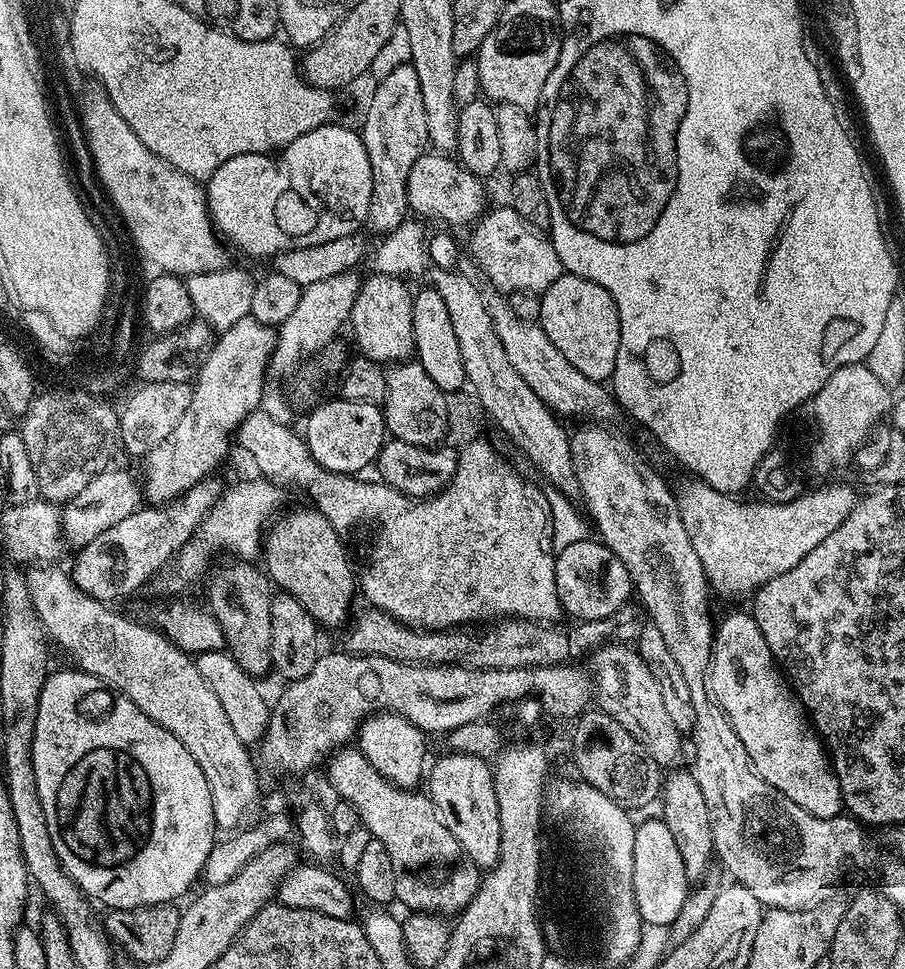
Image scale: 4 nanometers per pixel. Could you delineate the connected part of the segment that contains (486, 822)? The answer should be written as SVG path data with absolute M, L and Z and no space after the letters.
M448 752L433 768L431 765L426 776L426 785L428 784L426 795L434 802L442 822L446 822L446 830L450 830L454 838L458 838L464 855L481 870L490 870L500 857L500 811L498 810L498 798L494 794L493 771L493 765L483 756Z

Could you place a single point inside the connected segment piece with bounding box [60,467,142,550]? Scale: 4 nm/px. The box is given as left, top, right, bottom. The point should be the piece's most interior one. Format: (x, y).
(110, 496)

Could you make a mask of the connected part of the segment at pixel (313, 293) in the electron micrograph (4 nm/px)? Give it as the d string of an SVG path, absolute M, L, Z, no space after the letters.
M351 271L338 274L334 278L322 278L322 282L314 282L309 288L301 291L298 298L298 307L294 309L294 314L290 314L290 318L286 318L286 322L279 325L276 333L276 348L272 351L272 358L268 362L268 376L271 379L280 380L283 376L288 375L291 377L301 367L302 362L315 356L321 348L329 347L336 331L343 324L345 327L349 323L352 307L354 306L354 298L358 298L358 294L360 293L361 277L356 275L355 271Z

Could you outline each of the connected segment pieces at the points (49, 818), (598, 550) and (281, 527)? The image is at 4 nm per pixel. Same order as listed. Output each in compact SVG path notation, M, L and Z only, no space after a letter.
M71 670L72 672L53 671L48 681L42 686L38 698L38 714L32 739L32 765L34 766L34 782L38 790L38 798L42 802L42 814L46 818L46 826L50 830L50 842L67 870L68 877L77 884L84 895L97 905L105 904L105 909L137 908L151 904L171 904L179 901L179 896L191 886L195 880L201 879L204 863L210 854L212 845L218 839L218 829L214 818L214 802L210 798L210 786L206 782L206 774L202 774L202 766L194 762L194 754L170 734L158 722L154 722L130 698L108 687L88 672Z
M589 538L582 542L574 542L574 546L566 546L555 553L556 558L556 585L558 586L558 598L561 609L574 616L577 621L604 619L614 614L624 604L629 603L634 589L632 579L622 566L622 562L608 547L596 538Z
M307 507L289 516L281 515L267 529L262 540L262 568L280 592L289 592L295 600L302 602L302 606L306 606L321 629L336 628L339 624L344 626L349 623L353 611L352 599L358 596L358 576L352 573L348 552L340 541L343 540L341 533L336 532L315 507Z

